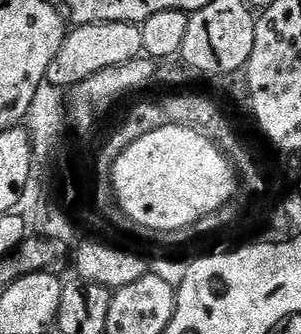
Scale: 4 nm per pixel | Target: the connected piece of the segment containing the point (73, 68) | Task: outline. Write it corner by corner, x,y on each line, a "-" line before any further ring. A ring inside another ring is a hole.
101,22
79,26
68,33
62,54
51,66
49,78
60,88
71,88
102,70
132,62
142,54
141,29
136,23

